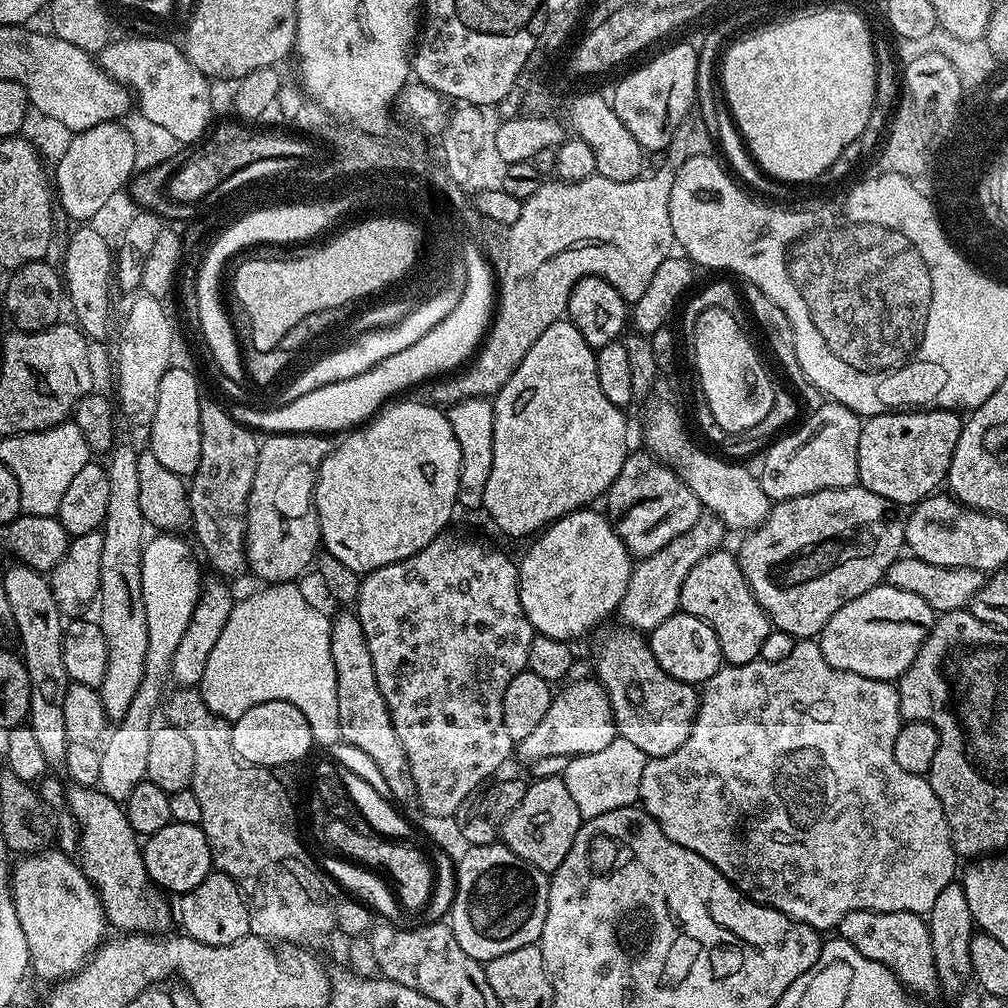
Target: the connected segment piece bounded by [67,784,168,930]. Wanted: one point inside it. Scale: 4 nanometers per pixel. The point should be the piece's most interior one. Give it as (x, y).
(109, 852)

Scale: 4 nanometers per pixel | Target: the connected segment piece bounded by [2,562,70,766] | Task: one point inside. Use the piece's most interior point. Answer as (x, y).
(37, 617)

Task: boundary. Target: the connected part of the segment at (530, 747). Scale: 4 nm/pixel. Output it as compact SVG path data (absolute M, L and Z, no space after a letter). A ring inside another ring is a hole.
M573 679L562 692L557 691L552 698L550 710L546 710L546 718L542 718L534 730L534 734L526 734L515 745L514 752L517 757L525 760L530 766L542 758L550 758L554 754L566 757L576 757L596 754L618 736L616 717L612 715L612 703L608 691L599 679L576 680Z

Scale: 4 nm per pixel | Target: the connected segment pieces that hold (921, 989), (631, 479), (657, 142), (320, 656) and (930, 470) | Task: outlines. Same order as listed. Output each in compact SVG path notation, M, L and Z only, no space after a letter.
M854 910L846 914L846 918L842 918L838 926L838 936L839 939L850 942L850 946L854 946L858 954L891 968L909 993L920 997L932 996L941 991L928 921L921 913Z
M647 450L639 451L629 451L626 462L622 462L622 470L618 470L618 478L614 478L608 487L606 501L607 511L613 517L624 516L616 524L616 532L622 542L633 557L643 558L658 554L662 546L674 542L674 538L693 528L701 518L702 505L694 490L690 490L690 486L681 480L676 469L657 460Z
M687 47L676 48L667 56L661 56L650 68L636 73L632 79L625 81L620 92L611 89L610 103L612 109L622 118L622 126L638 138L638 142L649 153L663 153L681 122L689 119L692 104L697 103L695 96L695 78L693 77L693 54Z
M296 582L286 584L270 584L260 586L257 592L252 592L249 596L244 596L233 603L230 610L230 618L226 618L226 627L222 629L222 635L218 637L218 643L214 645L214 650L210 654L209 660L206 661L206 674L200 679L198 691L201 700L206 702L206 706L216 716L221 716L223 720L229 722L242 718L242 714L246 714L246 710L250 710L250 706L261 704L262 702L274 702L281 700L282 702L290 702L294 706L298 706L298 710L302 710L302 714L306 714L306 722L310 722L310 730L312 731L312 739L317 745L320 744L324 750L332 749L340 739L340 727L338 726L338 682L336 681L336 671L334 670L334 658L330 652L330 634L332 633L331 619L326 615L323 616L306 597L300 593L301 585Z
M946 408L897 410L867 417L858 438L859 487L886 498L894 506L915 506L945 483L962 420Z

